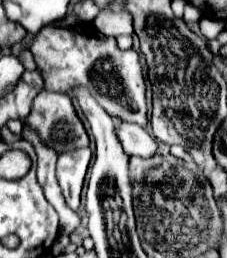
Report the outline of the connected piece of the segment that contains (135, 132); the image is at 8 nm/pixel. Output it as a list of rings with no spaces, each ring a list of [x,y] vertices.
[[[120,123],[116,127],[116,135],[126,151],[126,155],[138,155],[138,157],[152,157],[158,151],[158,145],[154,137],[140,125],[132,123]]]

